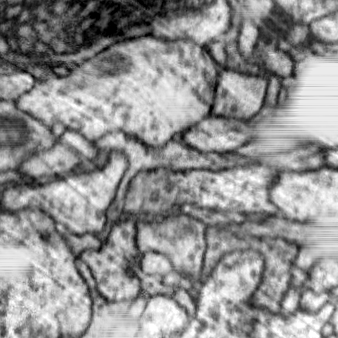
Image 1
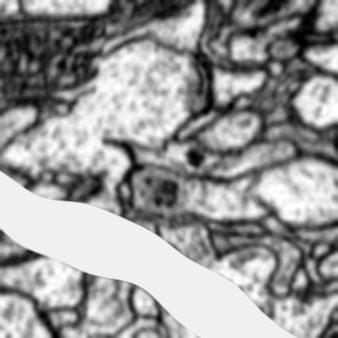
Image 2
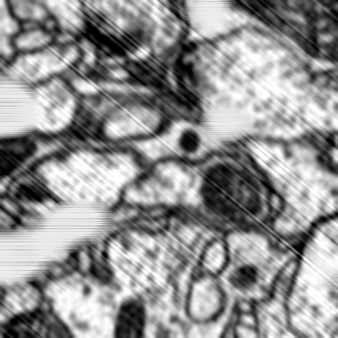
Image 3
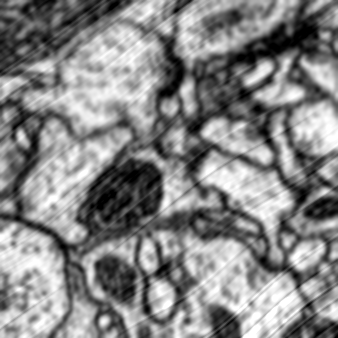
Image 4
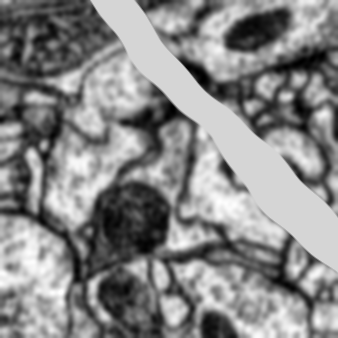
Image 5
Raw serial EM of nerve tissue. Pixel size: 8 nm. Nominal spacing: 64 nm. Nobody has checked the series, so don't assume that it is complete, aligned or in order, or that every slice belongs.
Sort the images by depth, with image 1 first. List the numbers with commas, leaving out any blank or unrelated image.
1, 2, 3, 4, 5

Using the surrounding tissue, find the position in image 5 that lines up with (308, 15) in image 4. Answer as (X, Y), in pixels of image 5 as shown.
(331, 29)

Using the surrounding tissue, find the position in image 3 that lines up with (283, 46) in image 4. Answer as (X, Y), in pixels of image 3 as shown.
(91, 42)

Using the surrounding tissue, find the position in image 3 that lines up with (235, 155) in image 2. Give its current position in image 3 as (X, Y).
(147, 138)

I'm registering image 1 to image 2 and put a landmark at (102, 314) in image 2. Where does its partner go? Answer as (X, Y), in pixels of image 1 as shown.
(120, 280)

